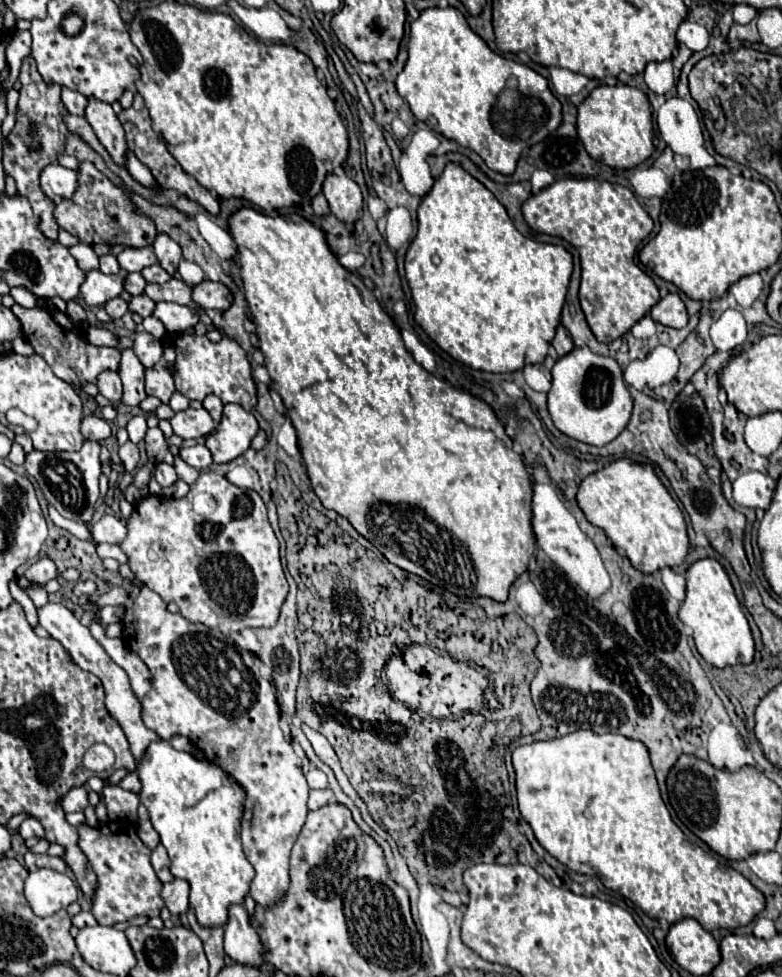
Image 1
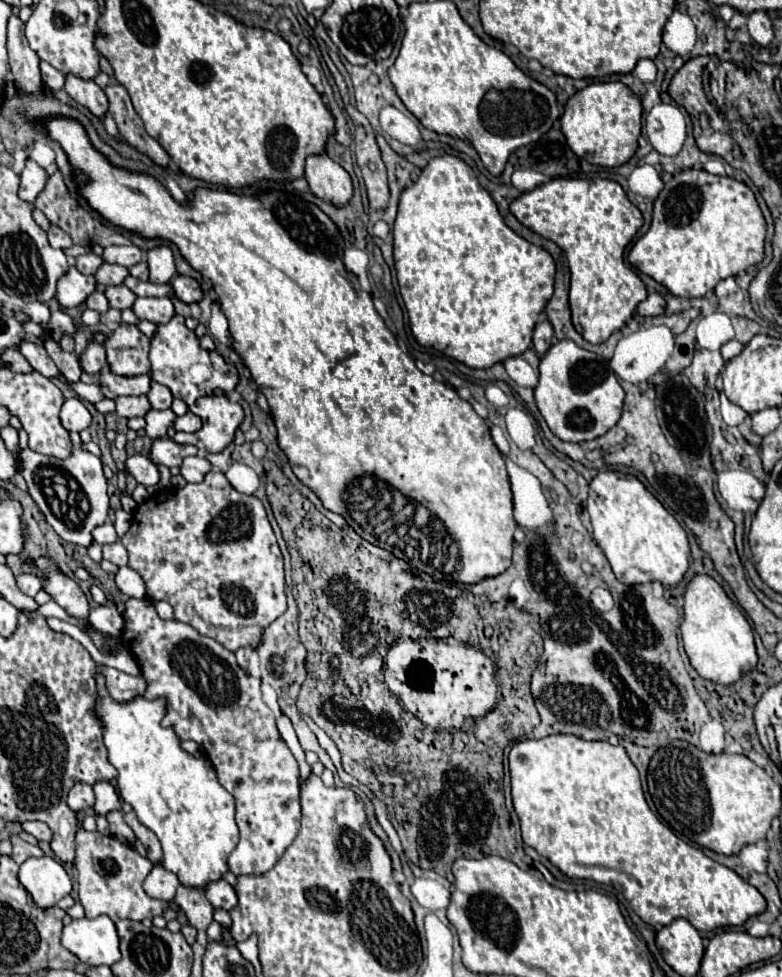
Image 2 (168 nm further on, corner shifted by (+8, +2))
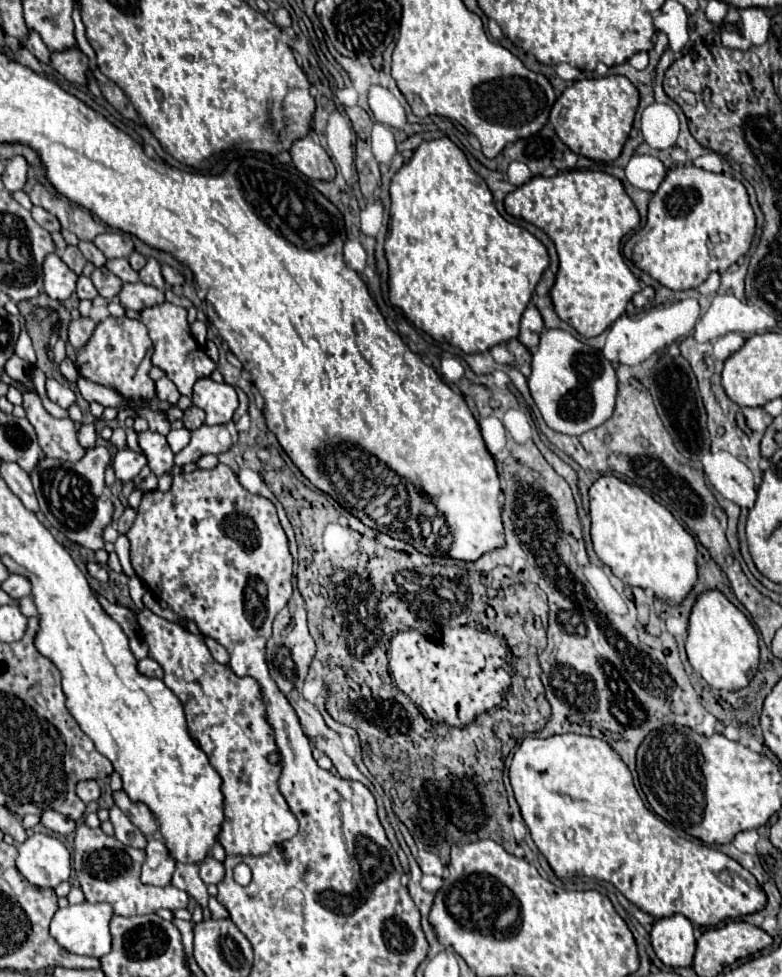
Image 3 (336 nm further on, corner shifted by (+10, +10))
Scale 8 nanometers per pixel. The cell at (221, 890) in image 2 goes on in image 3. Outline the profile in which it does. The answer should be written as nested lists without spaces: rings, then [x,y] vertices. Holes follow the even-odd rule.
[[[212,855],[206,857],[206,861],[200,863],[200,879],[210,885],[210,883],[220,883],[224,877],[224,865],[220,861],[216,861]]]

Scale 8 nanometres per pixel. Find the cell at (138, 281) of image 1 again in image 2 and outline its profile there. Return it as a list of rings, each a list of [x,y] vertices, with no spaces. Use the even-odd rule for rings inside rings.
[[[104,263],[96,273],[98,283],[104,283],[106,287],[108,285],[124,285],[124,277],[128,277],[128,269],[120,267],[120,265],[110,265],[110,263]]]

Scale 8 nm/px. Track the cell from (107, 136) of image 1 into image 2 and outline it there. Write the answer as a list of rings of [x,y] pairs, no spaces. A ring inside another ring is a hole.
[[[66,75],[64,91],[78,103],[84,105],[92,115],[96,115],[100,121],[104,121],[108,113],[108,99],[104,91],[94,81],[84,81],[74,75]]]

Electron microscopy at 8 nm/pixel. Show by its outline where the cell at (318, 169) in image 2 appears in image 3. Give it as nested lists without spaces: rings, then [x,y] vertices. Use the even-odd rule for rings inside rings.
[[[306,135],[288,149],[294,167],[304,173],[310,179],[320,179],[320,181],[330,181],[336,175],[334,163],[328,157],[328,153],[322,149],[322,145],[312,137]]]

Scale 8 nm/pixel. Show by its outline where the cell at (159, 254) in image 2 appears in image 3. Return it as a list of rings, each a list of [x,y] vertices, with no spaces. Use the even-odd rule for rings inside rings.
[[[148,259],[146,267],[140,271],[140,281],[146,283],[146,285],[156,287],[156,289],[160,289],[160,291],[164,291],[166,283],[164,283],[164,277],[162,277],[162,273],[160,273],[160,263],[158,263],[156,259]]]

